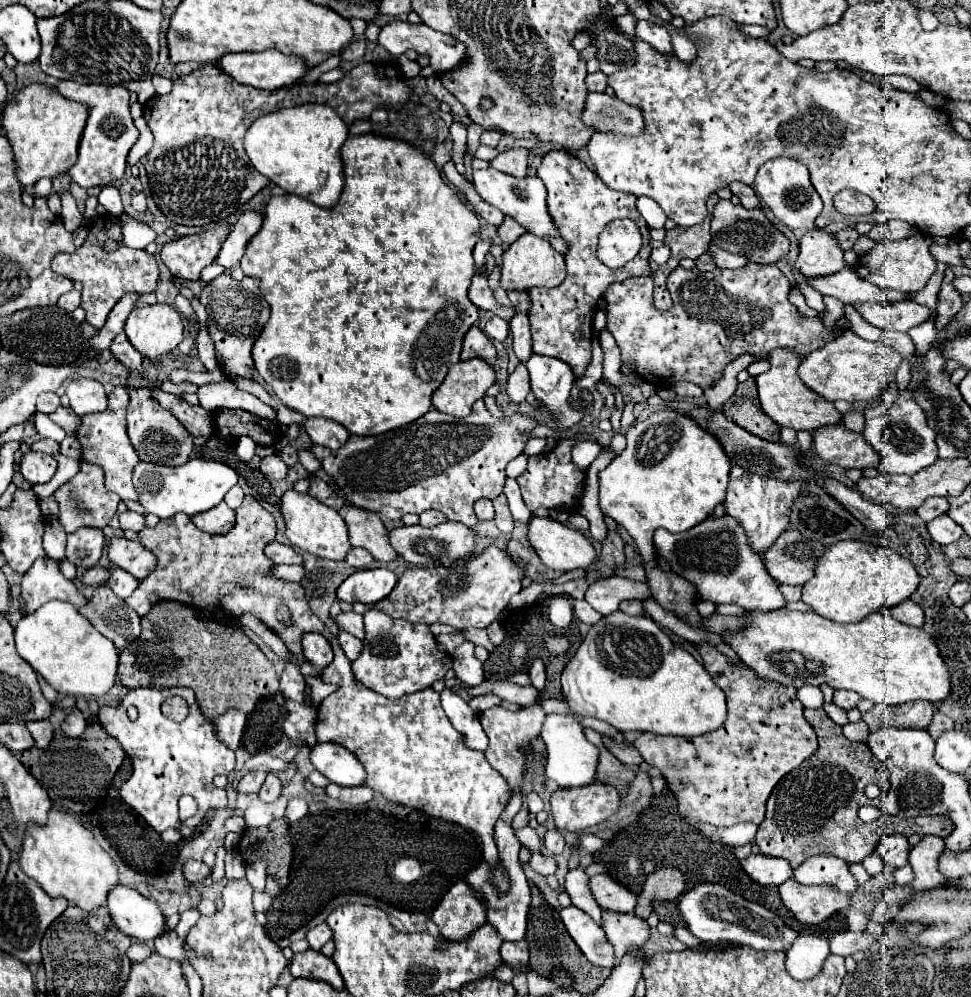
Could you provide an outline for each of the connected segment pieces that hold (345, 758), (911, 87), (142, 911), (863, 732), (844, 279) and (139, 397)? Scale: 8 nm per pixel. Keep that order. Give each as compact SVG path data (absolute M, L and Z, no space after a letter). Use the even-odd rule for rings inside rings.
M318 743L310 751L312 765L332 783L342 787L358 787L366 783L364 765L356 755L336 743Z
M888 75L884 79L884 83L898 87L898 89L904 89L904 91L910 91L910 93L918 93L922 89L920 83L916 83L912 77L906 77L906 75Z
M116 885L108 893L108 911L114 925L138 941L156 939L158 935L166 933L166 919L158 905L130 887Z
M863 720L858 723L847 723L842 727L842 732L847 739L857 742L866 742L869 734L868 726Z
M842 269L840 273L824 275L824 277L804 277L804 281L814 287L822 295L832 295L840 299L842 303L856 303L856 301L878 301L878 303L888 303L888 301L904 301L908 299L906 293L892 291L892 289L882 289L878 285L872 285L864 281L854 269Z
M144 387L130 391L128 437L134 445L140 461L148 461L148 463L156 463L156 465L174 465L174 467L182 465L190 459L190 453L194 449L192 435L188 435L188 431L180 425L180 421L176 417L172 417L172 413L168 413L166 409L156 405L156 401L152 401L148 389L144 389Z

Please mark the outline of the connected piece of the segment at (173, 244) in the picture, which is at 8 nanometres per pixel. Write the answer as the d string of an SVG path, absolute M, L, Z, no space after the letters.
M214 227L196 235L172 239L162 247L160 257L174 277L196 281L200 271L214 263L228 233L230 227Z

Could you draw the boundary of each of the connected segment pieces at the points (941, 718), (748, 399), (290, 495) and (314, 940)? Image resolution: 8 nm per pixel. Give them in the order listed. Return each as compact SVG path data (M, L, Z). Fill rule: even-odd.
M936 713L936 717L932 719L932 725L928 727L928 733L932 739L938 739L944 731L950 731L954 727L954 721L950 717L946 717L944 713Z
M748 377L744 383L740 383L736 393L724 403L722 409L726 417L736 421L750 433L764 437L768 441L780 441L780 427L762 411L758 403L754 377Z
M294 489L286 491L284 497L280 499L280 509L286 521L286 537L294 547L300 547L316 557L330 559L330 561L340 561L346 559L348 551L352 549L350 539L348 539L348 529L344 519L338 515L336 509L320 503L318 499L310 495L300 495Z
M320 923L320 925L312 927L312 929L306 933L306 939L308 939L308 943L310 943L312 949L320 951L320 947L332 939L332 931L328 929L326 923Z

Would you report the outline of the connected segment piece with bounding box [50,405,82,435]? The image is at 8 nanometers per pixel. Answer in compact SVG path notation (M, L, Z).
M58 407L52 415L50 415L50 419L54 421L54 423L58 423L68 435L74 435L76 431L78 431L78 427L80 427L80 417L70 409L70 407Z

